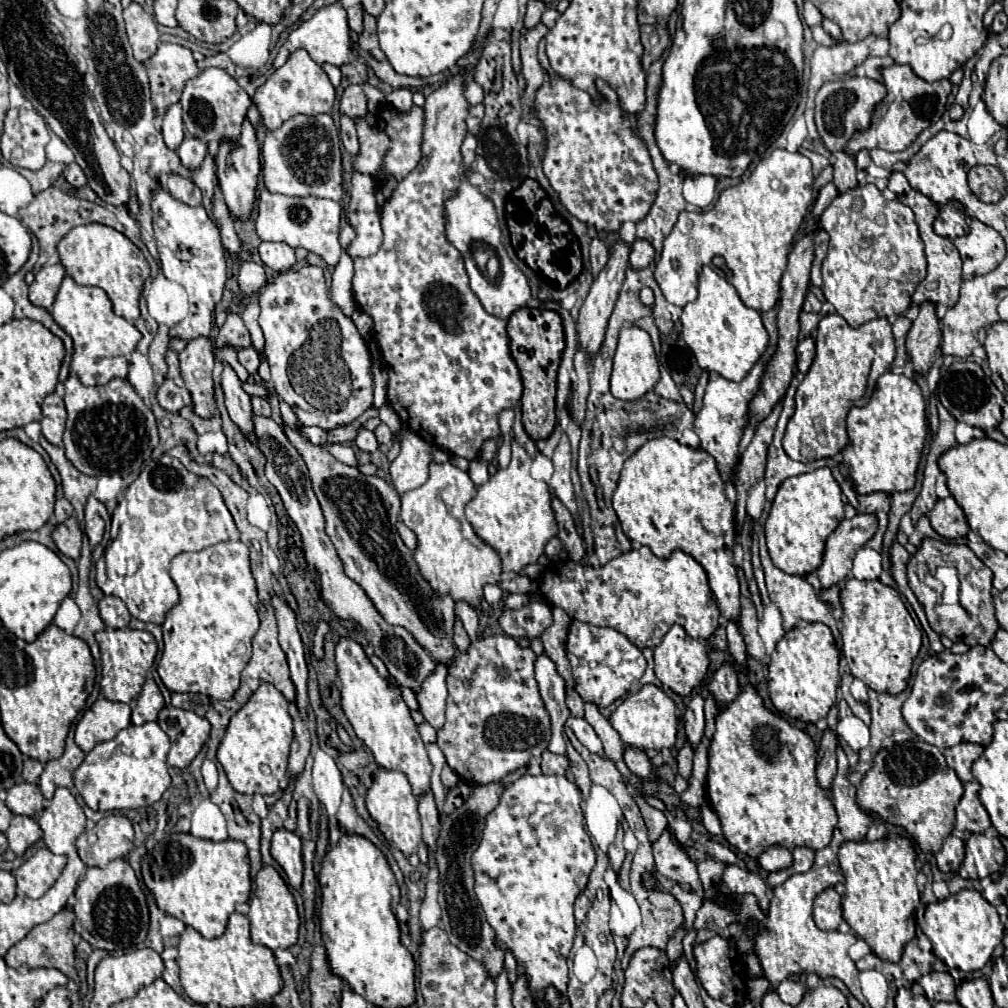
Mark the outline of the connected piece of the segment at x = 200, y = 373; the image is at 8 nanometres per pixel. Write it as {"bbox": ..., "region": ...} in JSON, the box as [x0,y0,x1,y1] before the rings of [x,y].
{"bbox":[179,337,215,417],"region":[[[195,337],[179,353],[181,373],[185,377],[185,387],[191,393],[191,407],[201,417],[215,415],[213,397],[213,343],[209,337]]]}

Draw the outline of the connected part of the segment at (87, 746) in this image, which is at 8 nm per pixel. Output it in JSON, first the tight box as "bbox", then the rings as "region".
{"bbox":[75,697,131,753],"region":[[[99,697],[79,719],[75,727],[75,743],[89,753],[97,743],[113,739],[131,723],[131,709],[127,703],[107,701]]]}

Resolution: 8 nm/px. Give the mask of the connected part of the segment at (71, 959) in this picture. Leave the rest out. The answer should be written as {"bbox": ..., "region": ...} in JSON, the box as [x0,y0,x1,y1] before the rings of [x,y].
{"bbox":[5,909,79,982],"region":[[[63,909],[59,911],[53,919],[49,919],[47,923],[41,923],[37,927],[33,927],[25,939],[21,939],[19,943],[15,943],[7,955],[5,955],[5,963],[9,967],[53,967],[59,969],[61,973],[65,973],[69,979],[79,982],[78,974],[75,973],[75,943],[73,943],[73,921],[75,915],[71,909]]]}

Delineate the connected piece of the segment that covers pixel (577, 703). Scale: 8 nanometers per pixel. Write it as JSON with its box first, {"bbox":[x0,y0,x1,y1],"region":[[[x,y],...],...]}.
{"bbox":[567,689,583,717],"region":[[[567,689],[567,707],[571,709],[571,715],[583,717],[583,699],[575,689]]]}

